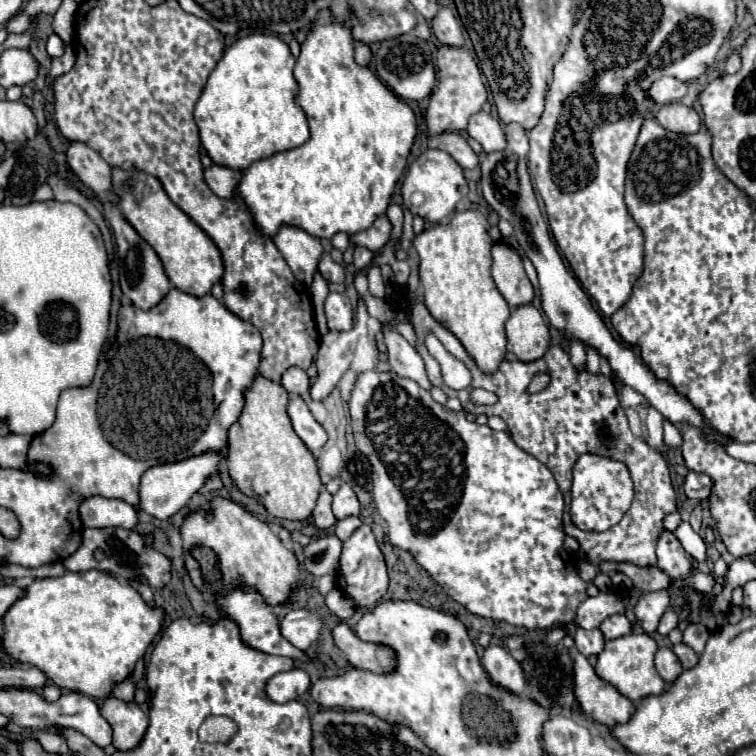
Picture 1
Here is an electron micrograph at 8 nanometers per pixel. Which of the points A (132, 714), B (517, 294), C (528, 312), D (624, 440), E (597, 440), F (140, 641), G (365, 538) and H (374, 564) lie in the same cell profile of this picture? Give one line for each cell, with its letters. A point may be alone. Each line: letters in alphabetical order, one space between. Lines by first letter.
A
B
C
D E
F
G H

